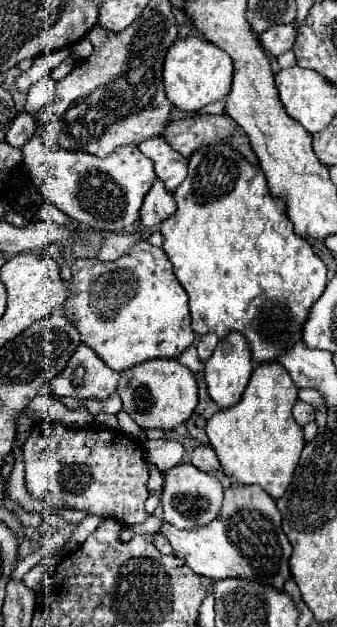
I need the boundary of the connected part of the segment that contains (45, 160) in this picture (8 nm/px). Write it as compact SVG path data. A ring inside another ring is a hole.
M37 122L31 140L21 146L21 152L23 164L31 170L39 192L63 214L101 232L121 232L139 220L139 208L155 180L151 160L137 144L119 146L105 158L87 152L71 152L57 148L55 132L43 122Z

